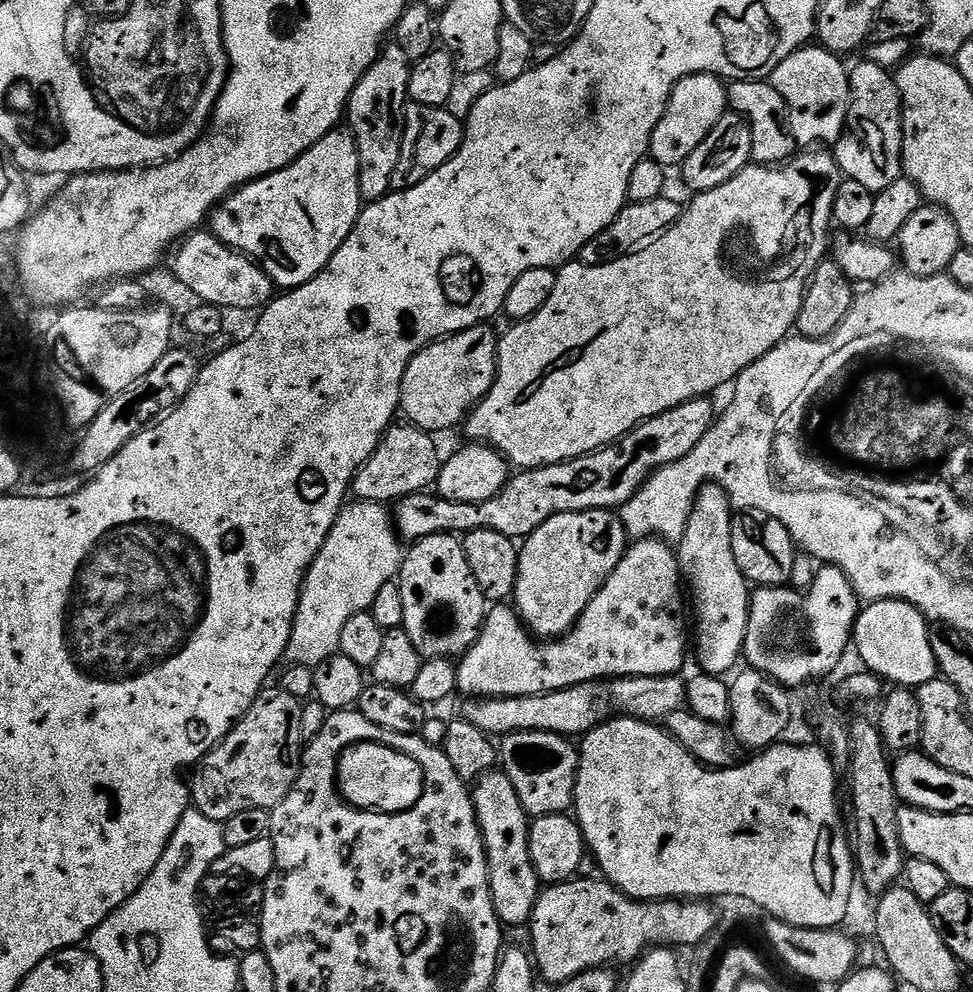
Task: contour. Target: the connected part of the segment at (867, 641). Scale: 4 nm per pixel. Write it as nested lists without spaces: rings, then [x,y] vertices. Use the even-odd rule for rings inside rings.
[[[873,600],[867,606],[861,607],[860,615],[856,617],[856,625],[852,627],[854,652],[860,655],[865,669],[880,677],[889,685],[918,690],[926,682],[937,679],[938,669],[932,649],[930,624],[924,613],[916,611],[915,606],[905,600]]]

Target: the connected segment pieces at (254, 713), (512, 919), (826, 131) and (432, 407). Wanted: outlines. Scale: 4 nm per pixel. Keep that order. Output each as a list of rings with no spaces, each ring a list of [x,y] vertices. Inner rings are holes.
[[[279,686],[265,687],[256,697],[250,710],[233,727],[232,731],[195,765],[190,779],[190,800],[195,811],[206,814],[211,820],[225,821],[234,818],[238,810],[254,810],[255,808],[275,808],[278,802],[290,794],[300,770],[300,754],[302,739],[300,731],[304,728],[305,705],[294,694],[286,694]]]
[[[493,770],[480,777],[471,793],[476,807],[476,821],[480,823],[480,833],[484,836],[484,849],[488,855],[488,881],[496,917],[501,925],[509,929],[519,924],[520,927],[527,925],[542,891],[542,881],[530,854],[530,817],[518,798],[518,790],[514,790],[514,782],[510,782],[503,770]]]
[[[805,46],[799,48],[790,58],[786,58],[770,73],[770,82],[786,98],[790,110],[790,126],[794,126],[794,138],[800,146],[832,146],[844,135],[848,126],[848,110],[852,106],[852,86],[850,72],[837,53],[828,51],[823,46]]]
[[[479,324],[461,332],[454,332],[443,340],[434,340],[406,366],[406,374],[400,387],[399,411],[405,412],[407,419],[425,428],[433,434],[441,434],[455,424],[463,425],[469,412],[483,400],[491,388],[496,385],[496,356],[500,352],[498,332],[488,324]]]

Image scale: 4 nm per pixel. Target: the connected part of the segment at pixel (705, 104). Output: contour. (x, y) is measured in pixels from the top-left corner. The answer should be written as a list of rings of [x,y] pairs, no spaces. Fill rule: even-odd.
[[[699,72],[697,76],[688,76],[678,81],[652,135],[651,159],[665,166],[683,165],[684,160],[690,158],[690,154],[694,154],[698,146],[702,146],[710,130],[718,126],[718,122],[724,117],[725,112],[729,111],[729,108],[728,90],[721,77]]]

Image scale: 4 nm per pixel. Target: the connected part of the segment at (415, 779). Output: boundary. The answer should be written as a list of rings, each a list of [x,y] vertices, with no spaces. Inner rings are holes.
[[[354,744],[340,755],[336,782],[341,796],[353,808],[373,812],[406,812],[424,793],[424,771],[414,758],[385,744]]]

